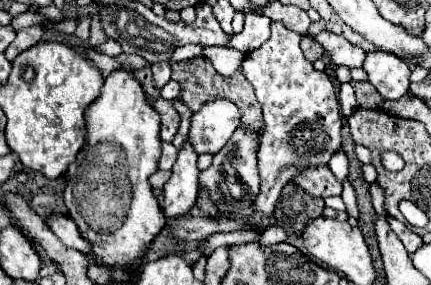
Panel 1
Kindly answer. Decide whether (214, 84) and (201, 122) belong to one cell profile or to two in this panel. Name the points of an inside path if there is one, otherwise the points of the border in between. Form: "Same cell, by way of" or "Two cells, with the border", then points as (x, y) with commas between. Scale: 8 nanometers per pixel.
Two cells, with the border (194, 114), (200, 112), (206, 103), (216, 99), (228, 99), (228, 101), (232, 101), (236, 105), (237, 110), (240, 110), (240, 124), (238, 128)

